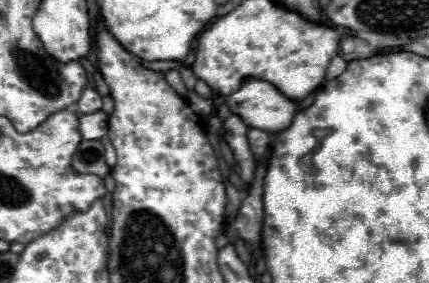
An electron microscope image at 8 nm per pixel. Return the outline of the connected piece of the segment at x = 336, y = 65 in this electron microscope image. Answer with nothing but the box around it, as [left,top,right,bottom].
[326,55,348,79]

